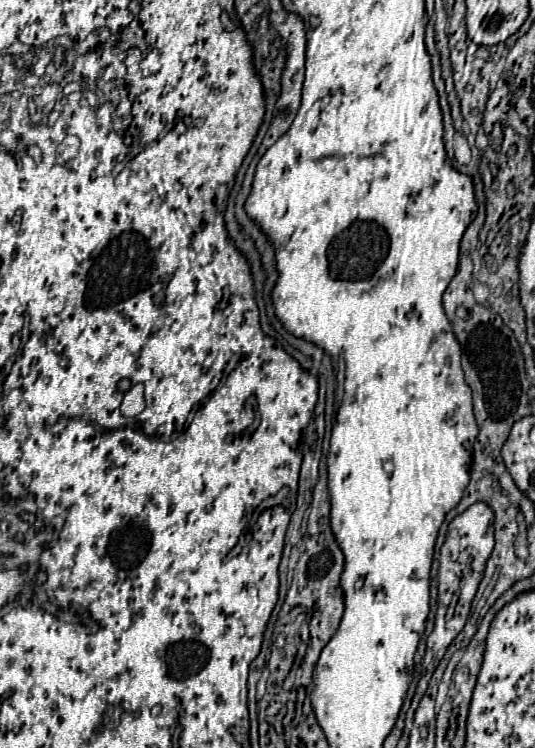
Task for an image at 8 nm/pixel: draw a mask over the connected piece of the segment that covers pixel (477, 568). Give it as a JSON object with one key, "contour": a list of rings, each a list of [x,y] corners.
{"contour":[[[482,501],[470,505],[464,513],[456,515],[450,525],[448,525],[448,533],[446,533],[446,541],[442,545],[440,551],[440,569],[438,569],[438,611],[436,611],[436,623],[434,623],[434,631],[428,637],[430,647],[426,645],[426,655],[422,659],[424,665],[424,675],[418,683],[418,693],[424,693],[438,661],[444,657],[448,645],[452,643],[452,639],[462,631],[468,611],[470,611],[470,603],[474,599],[474,593],[478,589],[478,583],[482,579],[486,561],[492,553],[494,547],[494,527],[492,527],[492,509],[484,507]]]}

